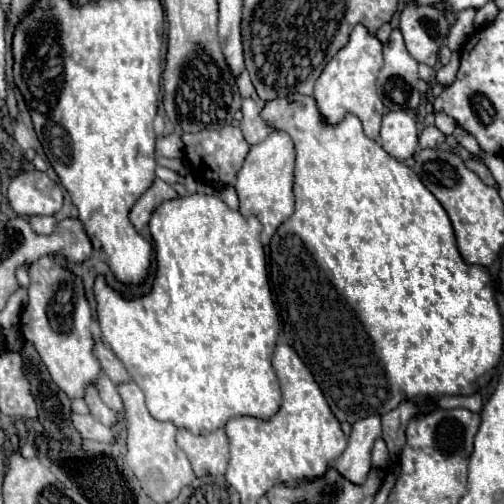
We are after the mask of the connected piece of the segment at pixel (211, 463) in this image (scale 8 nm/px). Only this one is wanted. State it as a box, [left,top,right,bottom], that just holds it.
[176,429,228,477]

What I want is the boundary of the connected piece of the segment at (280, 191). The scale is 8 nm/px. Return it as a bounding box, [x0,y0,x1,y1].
[236,131,294,245]

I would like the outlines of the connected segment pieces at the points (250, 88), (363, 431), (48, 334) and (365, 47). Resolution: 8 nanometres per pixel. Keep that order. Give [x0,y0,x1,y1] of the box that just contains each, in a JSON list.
[[238,69,254,97],[334,415,380,483],[20,257,100,399],[314,23,384,139]]

